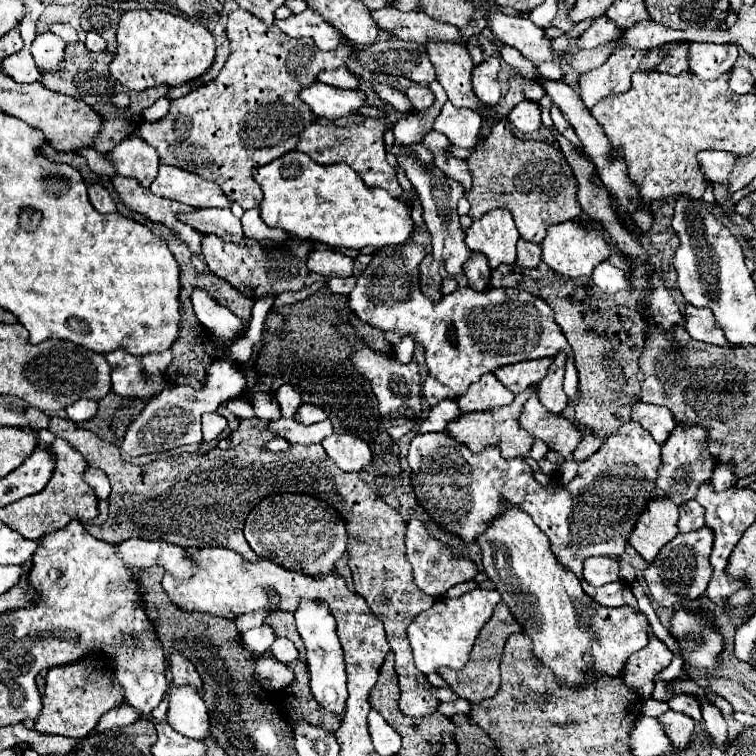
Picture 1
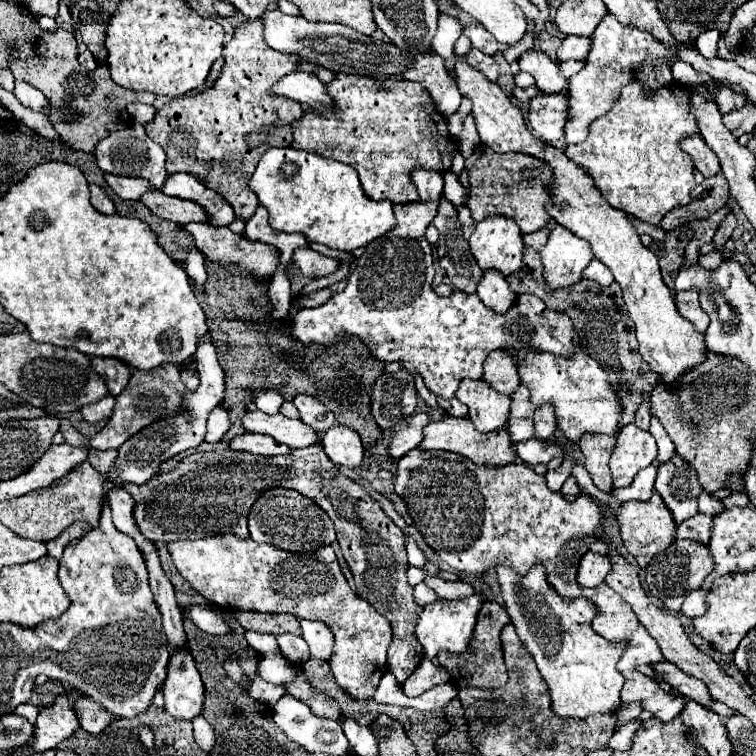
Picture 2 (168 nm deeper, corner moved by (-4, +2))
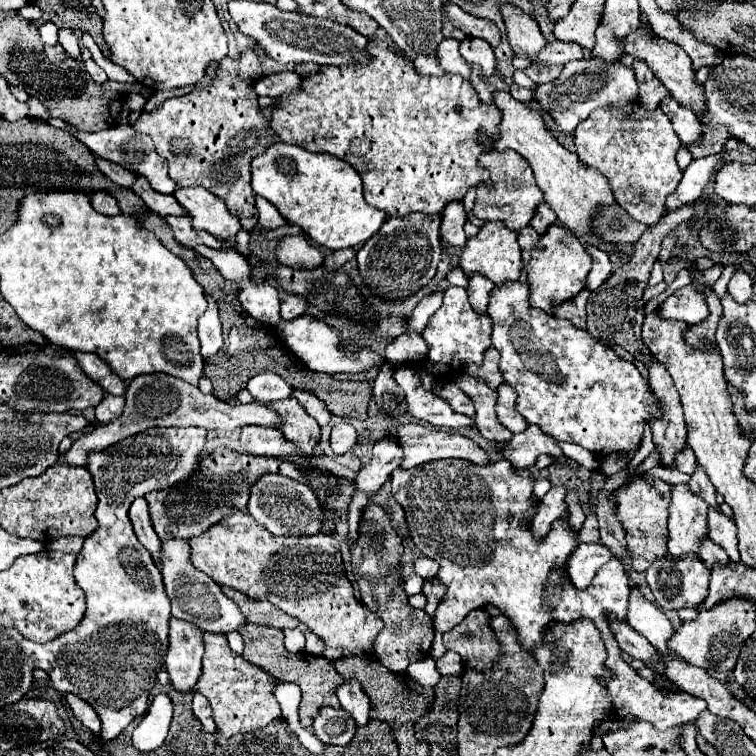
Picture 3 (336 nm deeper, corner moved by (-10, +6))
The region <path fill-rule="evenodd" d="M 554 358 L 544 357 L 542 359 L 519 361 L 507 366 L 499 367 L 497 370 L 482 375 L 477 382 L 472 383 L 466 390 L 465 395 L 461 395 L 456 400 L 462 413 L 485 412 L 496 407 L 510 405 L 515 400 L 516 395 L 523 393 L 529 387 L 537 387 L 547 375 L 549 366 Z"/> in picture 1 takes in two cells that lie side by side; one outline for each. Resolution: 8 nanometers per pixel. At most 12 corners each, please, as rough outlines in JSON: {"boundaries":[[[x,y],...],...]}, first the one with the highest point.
{"boundaries":[[[552,357],[519,361],[492,373],[511,393],[537,387]],[[489,372],[456,402],[462,413],[510,405],[515,394]]]}

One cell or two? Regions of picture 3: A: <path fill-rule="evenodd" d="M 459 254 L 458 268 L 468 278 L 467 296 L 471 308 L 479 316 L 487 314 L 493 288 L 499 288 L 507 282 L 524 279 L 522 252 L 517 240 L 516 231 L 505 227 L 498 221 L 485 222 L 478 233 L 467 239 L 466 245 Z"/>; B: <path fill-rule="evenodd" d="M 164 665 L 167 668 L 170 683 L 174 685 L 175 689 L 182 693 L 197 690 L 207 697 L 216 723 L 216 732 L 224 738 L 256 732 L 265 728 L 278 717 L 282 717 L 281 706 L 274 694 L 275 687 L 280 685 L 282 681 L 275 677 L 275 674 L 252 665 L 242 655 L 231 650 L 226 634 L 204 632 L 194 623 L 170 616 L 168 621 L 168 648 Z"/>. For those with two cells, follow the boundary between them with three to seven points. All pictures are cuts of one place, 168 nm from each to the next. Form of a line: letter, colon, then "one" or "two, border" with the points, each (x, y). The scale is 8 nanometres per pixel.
A: two, border (468, 278), (472, 275), (482, 275), (489, 279), (496, 287)
B: two, border (204, 632), (202, 637), (203, 653), (201, 668), (194, 689)

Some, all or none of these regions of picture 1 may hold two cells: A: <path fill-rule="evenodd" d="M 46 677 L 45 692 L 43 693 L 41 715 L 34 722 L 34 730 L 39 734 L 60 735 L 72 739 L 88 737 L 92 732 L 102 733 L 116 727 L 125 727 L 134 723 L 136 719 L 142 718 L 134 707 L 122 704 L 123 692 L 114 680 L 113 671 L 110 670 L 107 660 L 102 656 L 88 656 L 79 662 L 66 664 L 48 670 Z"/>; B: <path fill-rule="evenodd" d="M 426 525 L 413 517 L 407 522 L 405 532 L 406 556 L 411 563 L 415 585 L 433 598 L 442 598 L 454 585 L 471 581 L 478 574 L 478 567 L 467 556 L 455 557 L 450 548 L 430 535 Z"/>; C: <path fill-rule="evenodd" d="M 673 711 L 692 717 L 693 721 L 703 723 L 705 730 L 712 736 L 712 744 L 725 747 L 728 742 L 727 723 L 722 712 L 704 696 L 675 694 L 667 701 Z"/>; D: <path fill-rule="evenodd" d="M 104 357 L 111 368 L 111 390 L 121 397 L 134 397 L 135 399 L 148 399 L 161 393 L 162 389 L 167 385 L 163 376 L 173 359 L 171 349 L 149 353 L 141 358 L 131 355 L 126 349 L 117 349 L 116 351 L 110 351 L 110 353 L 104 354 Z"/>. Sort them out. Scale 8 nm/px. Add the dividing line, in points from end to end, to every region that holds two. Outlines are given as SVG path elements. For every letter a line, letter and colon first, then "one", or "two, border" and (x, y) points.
A: two, border (122, 704), (117, 704), (107, 710), (96, 722), (93, 727), (94, 731)
B: one
C: two, border (697, 696), (696, 699), (700, 705), (701, 718), (704, 723)
D: two, border (140, 358), (141, 368), (144, 372), (162, 378)

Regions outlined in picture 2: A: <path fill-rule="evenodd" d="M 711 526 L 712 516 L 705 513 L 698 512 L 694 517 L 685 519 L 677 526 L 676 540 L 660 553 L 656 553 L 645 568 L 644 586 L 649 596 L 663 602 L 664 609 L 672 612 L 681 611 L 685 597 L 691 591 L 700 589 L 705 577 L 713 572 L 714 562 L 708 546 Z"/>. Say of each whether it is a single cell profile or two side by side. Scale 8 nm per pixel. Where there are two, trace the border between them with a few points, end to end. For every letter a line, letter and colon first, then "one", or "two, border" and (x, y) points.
A: two, border (676, 540), (692, 538), (707, 545)

